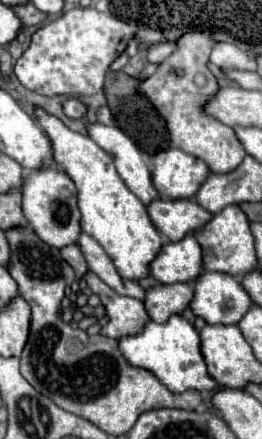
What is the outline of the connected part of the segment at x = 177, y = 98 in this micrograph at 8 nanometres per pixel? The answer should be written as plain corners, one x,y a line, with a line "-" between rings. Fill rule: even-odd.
186,32
180,38
178,48
160,64
156,74
142,82
142,92
166,120
168,134
172,136
170,142
176,148
204,160
210,172
224,174
234,170
242,162
246,152
230,126
224,126
216,118
202,112
202,102
210,100
218,90
216,78
206,66
212,46
214,42
210,40
208,32

